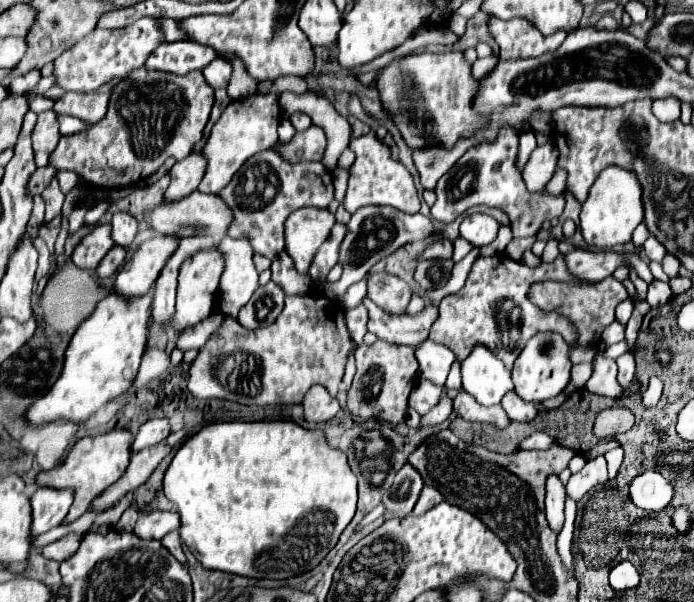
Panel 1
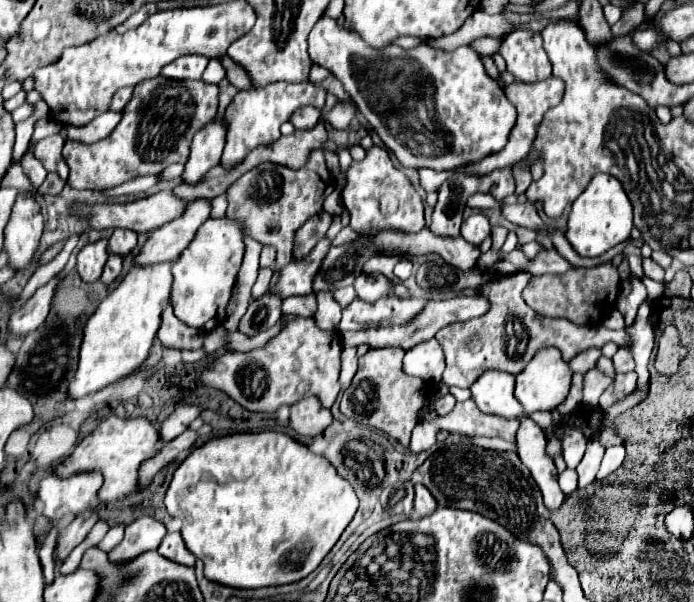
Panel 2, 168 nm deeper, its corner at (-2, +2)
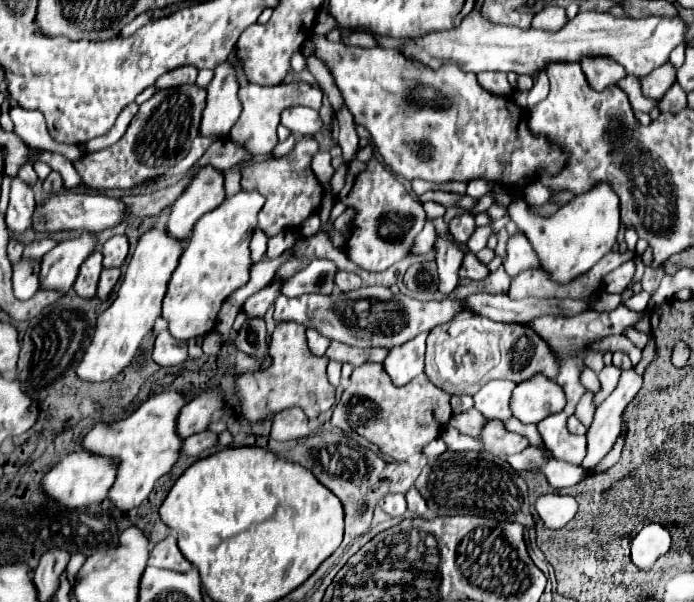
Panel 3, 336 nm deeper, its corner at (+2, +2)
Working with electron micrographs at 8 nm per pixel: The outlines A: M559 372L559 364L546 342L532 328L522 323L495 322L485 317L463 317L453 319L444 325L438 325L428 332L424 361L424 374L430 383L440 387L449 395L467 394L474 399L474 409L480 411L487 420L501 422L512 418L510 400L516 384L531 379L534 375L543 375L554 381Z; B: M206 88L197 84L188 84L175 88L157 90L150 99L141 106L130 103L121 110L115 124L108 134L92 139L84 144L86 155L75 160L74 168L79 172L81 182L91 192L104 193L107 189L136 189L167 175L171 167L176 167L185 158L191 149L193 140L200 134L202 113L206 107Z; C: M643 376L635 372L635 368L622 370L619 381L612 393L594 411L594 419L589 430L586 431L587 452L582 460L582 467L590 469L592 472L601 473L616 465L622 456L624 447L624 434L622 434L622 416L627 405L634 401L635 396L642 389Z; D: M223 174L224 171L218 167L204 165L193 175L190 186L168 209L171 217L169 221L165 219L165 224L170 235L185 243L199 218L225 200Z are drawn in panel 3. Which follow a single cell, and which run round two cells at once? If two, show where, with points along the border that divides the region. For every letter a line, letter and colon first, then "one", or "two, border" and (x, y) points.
A: two, border (516, 383), (508, 379), (491, 379), (471, 395)
B: two, border (140, 106), (121, 138), (109, 146), (87, 153)
C: two, border (621, 433), (615, 440), (612, 448), (591, 470)
D: one

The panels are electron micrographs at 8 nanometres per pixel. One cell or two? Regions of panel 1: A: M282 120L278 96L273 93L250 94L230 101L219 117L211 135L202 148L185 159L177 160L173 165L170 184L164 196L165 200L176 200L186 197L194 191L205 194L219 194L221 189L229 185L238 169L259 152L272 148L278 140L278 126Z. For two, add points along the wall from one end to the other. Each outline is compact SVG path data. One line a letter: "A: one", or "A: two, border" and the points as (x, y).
A: two, border (202, 151), (201, 153), (205, 160), (205, 171), (198, 184), (198, 189)

